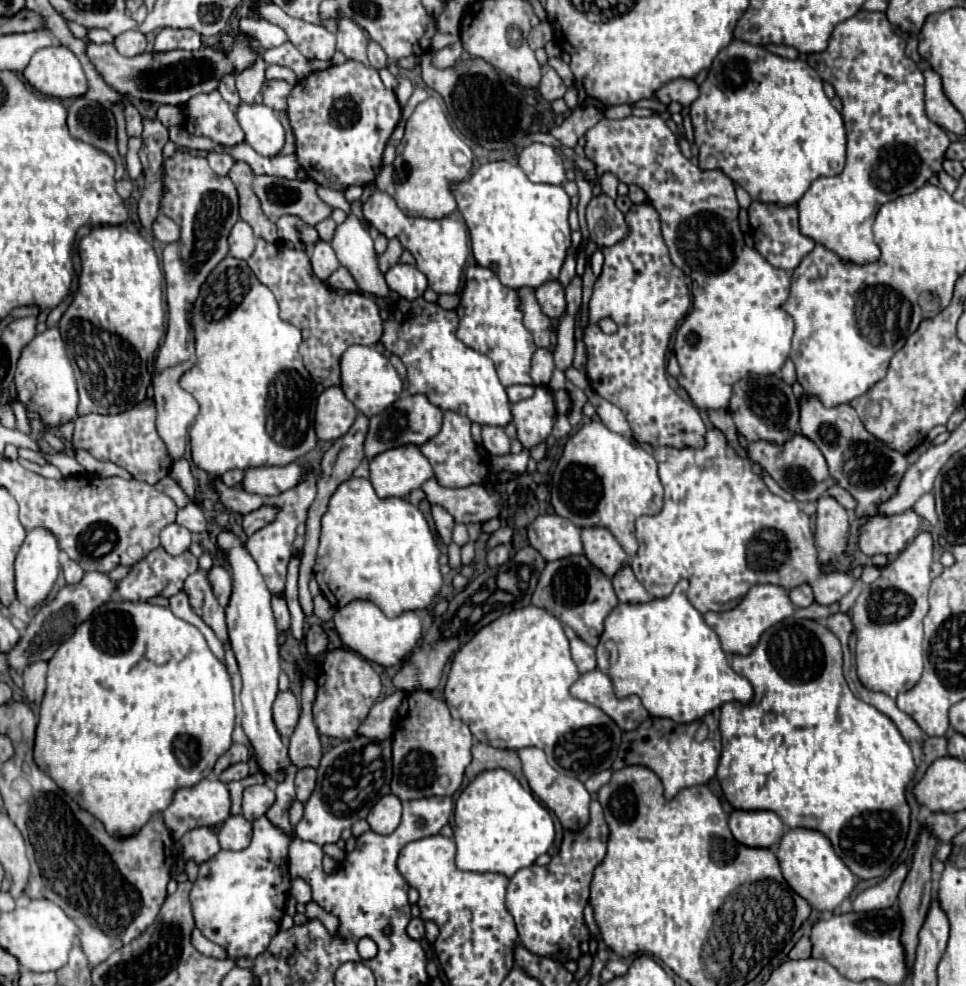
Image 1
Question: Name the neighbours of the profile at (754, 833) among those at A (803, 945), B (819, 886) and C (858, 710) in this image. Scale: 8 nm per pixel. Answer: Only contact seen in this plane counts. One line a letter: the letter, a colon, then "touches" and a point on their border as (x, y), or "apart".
A: apart
B: touches (780, 839)
C: touches (765, 809)

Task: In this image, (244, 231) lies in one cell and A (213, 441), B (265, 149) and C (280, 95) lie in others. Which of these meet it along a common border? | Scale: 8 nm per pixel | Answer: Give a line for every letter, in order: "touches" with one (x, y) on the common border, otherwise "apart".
A: touches (237, 257)
B: apart
C: apart

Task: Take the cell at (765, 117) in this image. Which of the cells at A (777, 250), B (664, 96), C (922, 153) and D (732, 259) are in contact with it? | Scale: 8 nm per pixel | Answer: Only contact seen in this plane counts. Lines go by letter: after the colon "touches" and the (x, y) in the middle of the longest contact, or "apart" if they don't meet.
A: touches (774, 203)
B: touches (697, 97)
C: touches (844, 164)
D: touches (720, 171)

